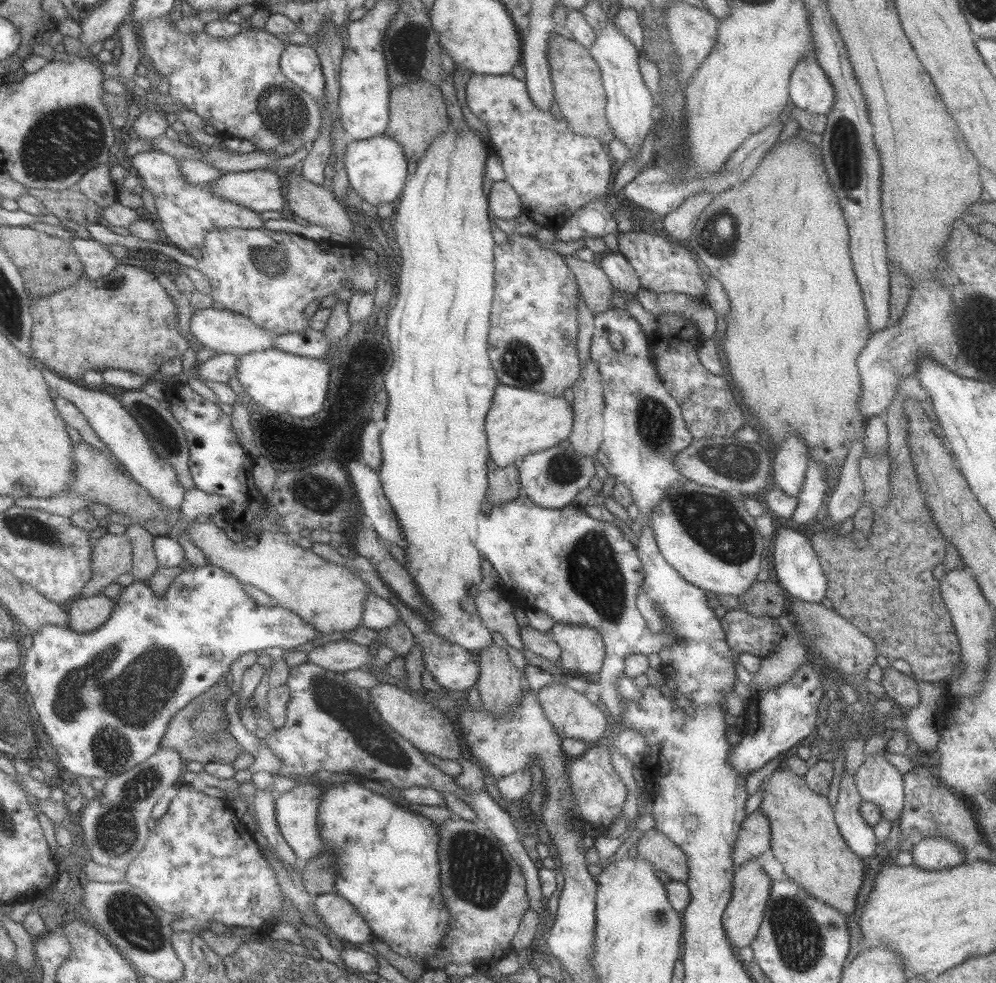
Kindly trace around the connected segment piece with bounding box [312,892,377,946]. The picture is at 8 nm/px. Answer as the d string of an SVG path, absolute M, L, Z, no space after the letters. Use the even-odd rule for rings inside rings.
M337 892L323 893L312 898L316 912L330 932L348 942L360 945L377 938L359 911Z

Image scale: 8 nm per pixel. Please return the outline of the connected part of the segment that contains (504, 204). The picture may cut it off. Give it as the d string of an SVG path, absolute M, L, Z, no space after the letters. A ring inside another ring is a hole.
M506 178L489 182L489 189L488 199L493 217L507 221L525 214L520 194Z

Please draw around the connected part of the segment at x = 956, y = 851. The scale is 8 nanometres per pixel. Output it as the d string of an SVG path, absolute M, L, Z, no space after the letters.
M931 836L912 846L912 864L923 870L953 868L967 862L970 857L962 852L953 840Z

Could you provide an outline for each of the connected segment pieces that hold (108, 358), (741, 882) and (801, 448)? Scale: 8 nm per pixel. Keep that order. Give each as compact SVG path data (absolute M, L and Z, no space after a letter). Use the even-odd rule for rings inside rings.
M117 266L109 275L97 281L91 281L87 274L79 279L73 287L61 289L55 294L31 297L34 331L31 346L34 359L41 366L55 371L71 380L82 379L88 370L119 369L133 374L151 377L168 360L181 357L187 348L192 348L185 334L178 327L177 304L167 294L158 276L150 270L127 266Z
M748 860L735 868L730 899L721 915L721 924L728 943L735 949L750 946L763 918L765 903L772 880L760 869L756 860Z
M790 434L773 451L773 486L796 498L808 467L807 449L802 440Z

